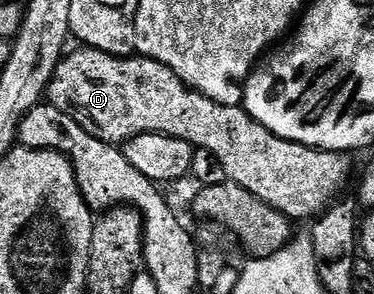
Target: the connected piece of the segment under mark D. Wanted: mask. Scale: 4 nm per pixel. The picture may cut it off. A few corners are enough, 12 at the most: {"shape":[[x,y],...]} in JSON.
{"shape":[[84,45],[45,99],[122,145],[208,150],[230,182],[311,221],[350,154],[285,141],[156,59]]}

